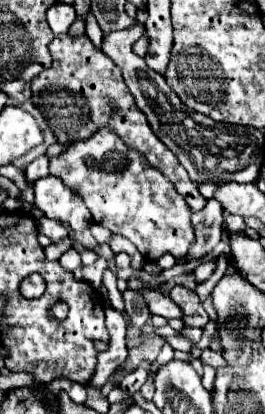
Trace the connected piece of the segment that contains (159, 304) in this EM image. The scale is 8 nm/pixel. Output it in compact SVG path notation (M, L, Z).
M147 290L145 300L147 300L147 306L149 306L151 314L159 314L167 320L173 320L173 318L181 320L183 318L183 310L175 302L171 302L169 296L159 294L157 290Z

